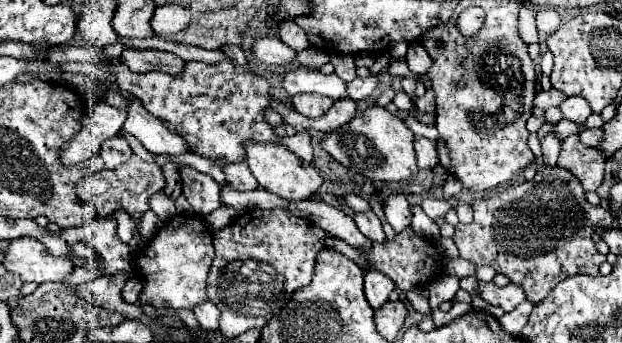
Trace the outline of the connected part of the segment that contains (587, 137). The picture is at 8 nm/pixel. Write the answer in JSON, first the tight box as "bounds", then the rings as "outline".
{"bounds":[580,128,603,147],"outline":[[[602,128],[584,129],[580,133],[581,142],[588,147],[596,147],[603,137]]]}

